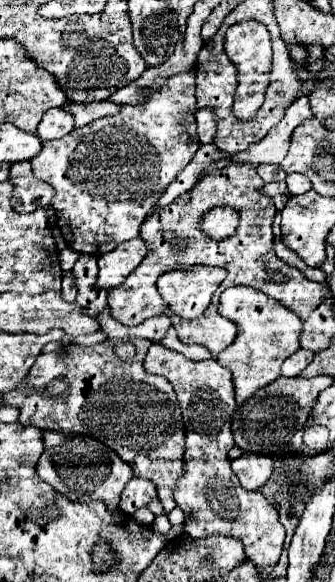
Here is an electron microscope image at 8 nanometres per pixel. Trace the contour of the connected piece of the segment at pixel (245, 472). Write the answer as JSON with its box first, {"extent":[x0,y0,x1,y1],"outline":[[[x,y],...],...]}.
{"extent":[231,453,273,491],"outline":[[[243,453],[239,459],[231,461],[231,469],[237,475],[243,489],[255,491],[265,485],[269,475],[273,473],[273,459],[265,455],[249,455]]]}

